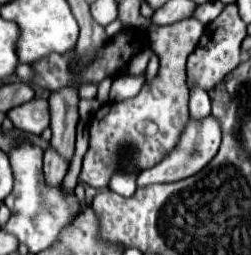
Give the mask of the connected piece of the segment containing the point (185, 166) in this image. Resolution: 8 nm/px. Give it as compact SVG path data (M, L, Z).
M209 114L203 120L189 118L189 122L185 124L185 130L183 130L177 146L159 164L155 164L153 168L149 168L149 170L145 170L145 172L139 174L137 188L149 186L149 184L179 182L179 180L185 180L185 178L197 174L199 170L203 170L213 160L213 156L219 150L219 144L221 144L221 126L219 126L219 120L213 114Z

